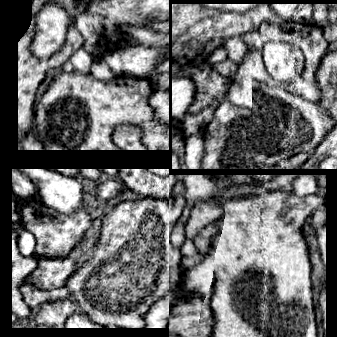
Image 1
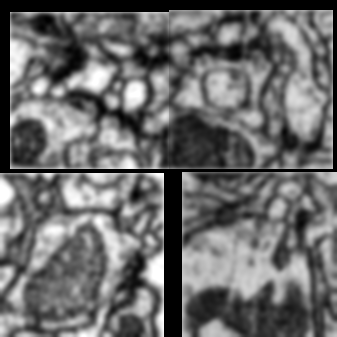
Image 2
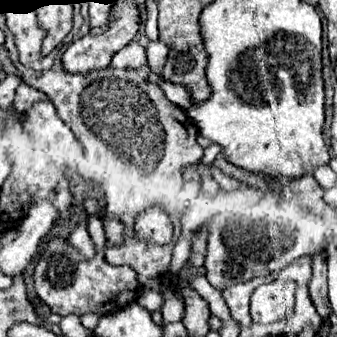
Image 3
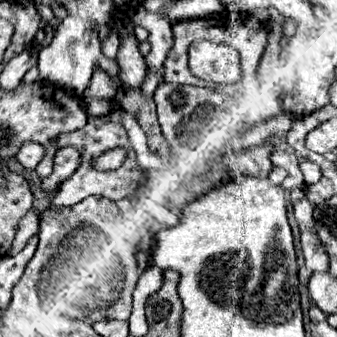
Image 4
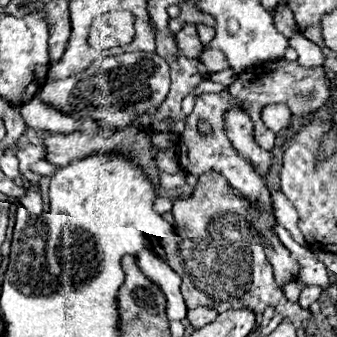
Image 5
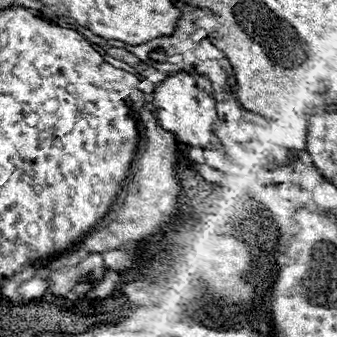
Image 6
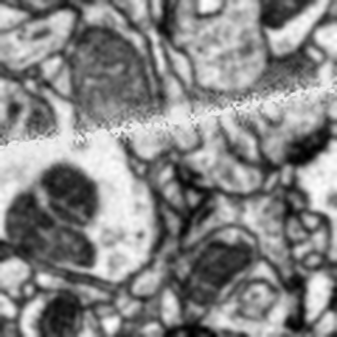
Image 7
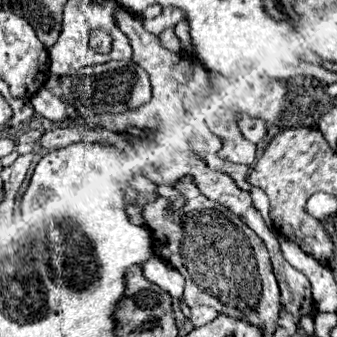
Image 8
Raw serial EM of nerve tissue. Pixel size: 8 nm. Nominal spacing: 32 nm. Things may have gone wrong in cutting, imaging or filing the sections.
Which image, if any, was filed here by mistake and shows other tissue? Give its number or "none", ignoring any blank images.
6

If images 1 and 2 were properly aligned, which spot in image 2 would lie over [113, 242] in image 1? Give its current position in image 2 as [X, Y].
[50, 250]

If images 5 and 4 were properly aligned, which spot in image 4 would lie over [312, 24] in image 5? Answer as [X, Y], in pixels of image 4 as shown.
[18, 34]

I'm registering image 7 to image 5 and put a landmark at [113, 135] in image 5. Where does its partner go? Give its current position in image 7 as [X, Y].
[166, 255]

